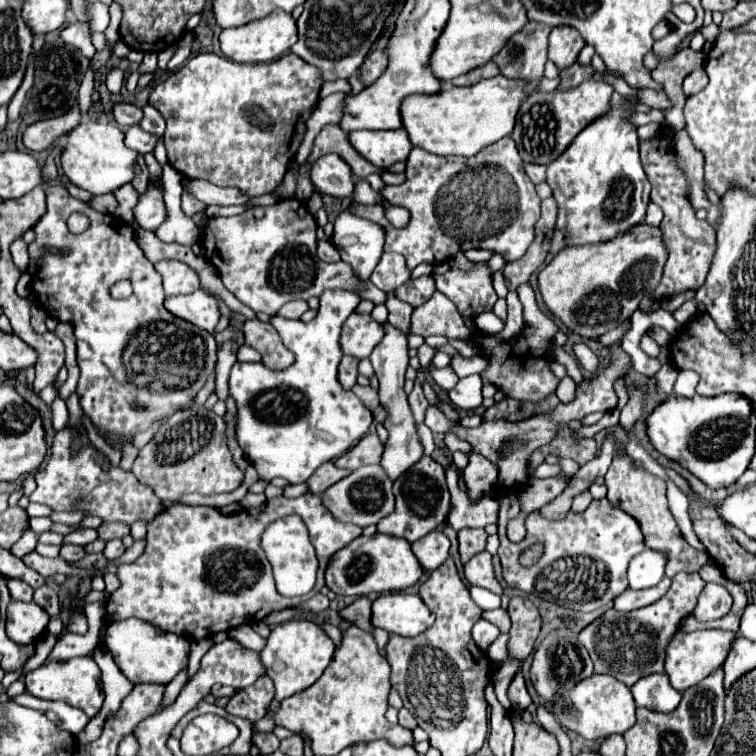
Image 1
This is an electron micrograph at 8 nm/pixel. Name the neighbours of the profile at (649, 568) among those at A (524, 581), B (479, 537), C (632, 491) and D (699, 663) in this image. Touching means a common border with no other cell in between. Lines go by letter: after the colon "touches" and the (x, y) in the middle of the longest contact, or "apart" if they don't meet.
A: touches (629, 563)
B: apart
C: touches (663, 552)
D: apart

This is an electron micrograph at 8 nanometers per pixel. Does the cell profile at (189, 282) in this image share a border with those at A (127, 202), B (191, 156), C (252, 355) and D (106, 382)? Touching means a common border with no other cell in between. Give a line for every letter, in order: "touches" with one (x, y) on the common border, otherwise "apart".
A: apart
B: apart
C: apart
D: touches (161, 280)

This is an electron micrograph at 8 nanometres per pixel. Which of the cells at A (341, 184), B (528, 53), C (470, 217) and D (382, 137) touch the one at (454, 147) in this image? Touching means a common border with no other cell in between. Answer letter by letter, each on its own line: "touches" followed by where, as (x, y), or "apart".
A: apart
B: touches (516, 77)
C: touches (456, 154)
D: touches (408, 135)

